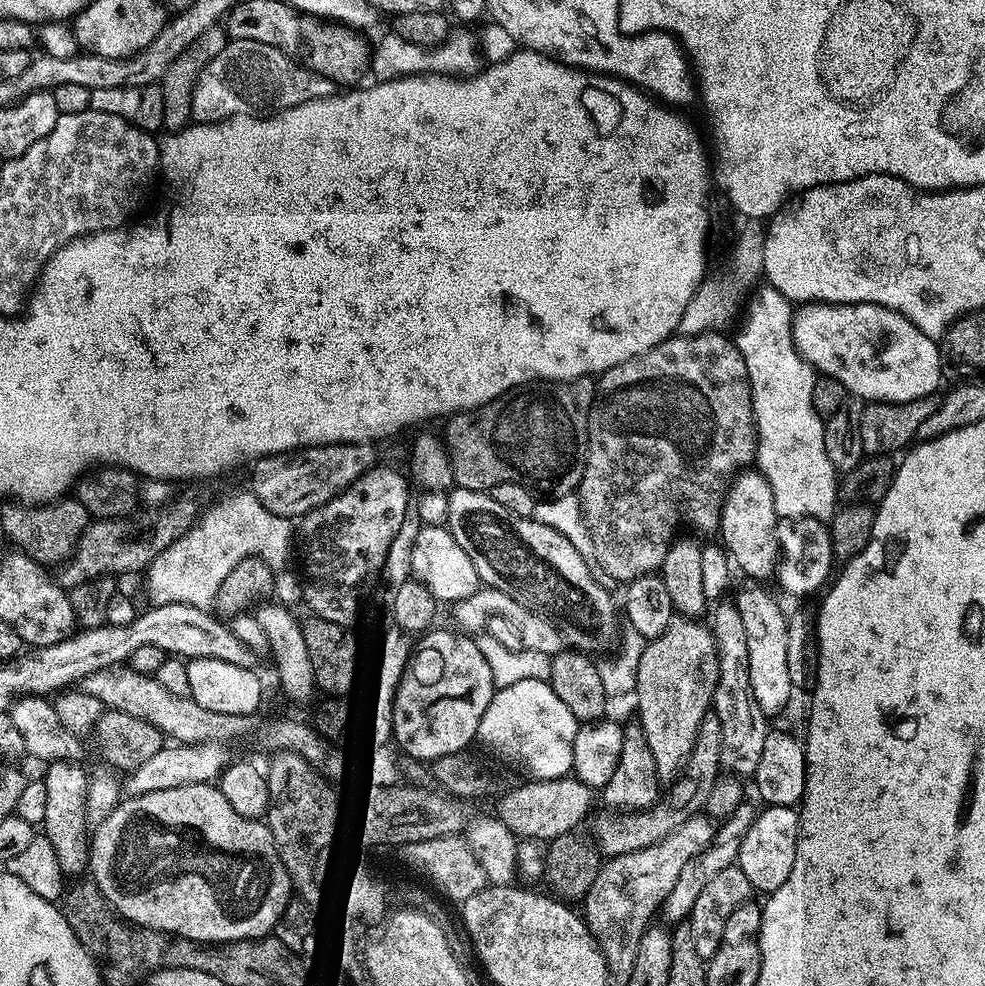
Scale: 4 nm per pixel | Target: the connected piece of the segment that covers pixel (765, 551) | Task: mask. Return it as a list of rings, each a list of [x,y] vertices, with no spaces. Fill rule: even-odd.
[[[744,470],[733,479],[720,507],[719,539],[726,549],[731,563],[740,568],[756,582],[764,582],[776,571],[779,559],[779,544],[776,538],[778,517],[774,494],[767,478],[756,470]]]

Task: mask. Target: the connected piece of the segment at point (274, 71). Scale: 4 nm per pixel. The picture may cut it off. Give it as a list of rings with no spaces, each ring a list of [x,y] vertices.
[[[229,39],[222,54],[217,54],[198,78],[192,103],[192,120],[198,124],[217,124],[219,120],[229,120],[231,116],[275,114],[294,106],[302,106],[304,102],[311,100],[327,100],[336,96],[337,92],[338,85],[330,78],[318,74],[313,68],[305,68],[303,63],[297,62],[274,46],[266,46],[262,42]]]

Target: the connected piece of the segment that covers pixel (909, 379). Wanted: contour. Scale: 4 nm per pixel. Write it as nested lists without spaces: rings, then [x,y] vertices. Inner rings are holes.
[[[805,304],[795,313],[793,327],[796,347],[804,359],[817,373],[838,378],[846,389],[853,387],[852,376],[868,376],[873,390],[880,392],[876,394],[920,394],[925,391],[924,384],[934,383],[940,372],[941,349],[937,341],[922,334],[922,330],[902,314],[877,304]]]

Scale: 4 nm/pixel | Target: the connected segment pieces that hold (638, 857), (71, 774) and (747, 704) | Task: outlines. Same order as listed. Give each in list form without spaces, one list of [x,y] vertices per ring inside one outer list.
[[[697,814],[657,844],[637,852],[613,856],[601,863],[598,878],[594,878],[594,886],[590,886],[584,900],[588,910],[586,923],[593,930],[609,928],[608,937],[603,937],[602,947],[613,965],[632,965],[638,942],[644,929],[649,927],[651,920],[648,919],[674,890],[674,882],[678,882],[678,874],[682,874],[682,866],[686,866],[686,862],[693,860],[700,852],[705,852],[713,840],[713,821],[707,815]]]
[[[54,760],[47,765],[42,773],[42,779],[46,786],[46,818],[42,825],[43,835],[48,836],[49,842],[56,851],[57,862],[60,864],[61,873],[84,872],[88,867],[88,849],[85,839],[82,840],[82,830],[86,825],[86,809],[84,806],[84,794],[87,788],[87,777],[82,776],[79,763],[71,760]]]
[[[720,602],[715,605],[716,613],[710,619],[710,627],[716,638],[716,654],[720,657],[720,677],[712,695],[711,711],[716,713],[722,726],[721,769],[733,772],[733,777],[755,777],[758,761],[762,759],[762,746],[770,731],[770,720],[762,714],[754,694],[750,690],[750,650],[746,647],[746,630],[738,615],[735,603]]]

